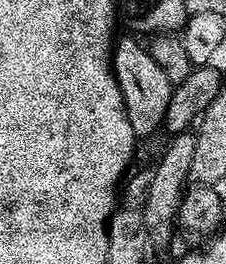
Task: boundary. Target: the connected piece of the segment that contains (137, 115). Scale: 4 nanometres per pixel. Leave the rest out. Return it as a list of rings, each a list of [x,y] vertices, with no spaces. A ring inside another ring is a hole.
[[[117,38],[112,48],[112,73],[120,86],[133,136],[152,135],[156,130],[160,131],[164,126],[174,84],[166,77],[166,73],[162,73],[158,61],[154,61],[151,50],[145,44],[143,47],[132,39]]]

